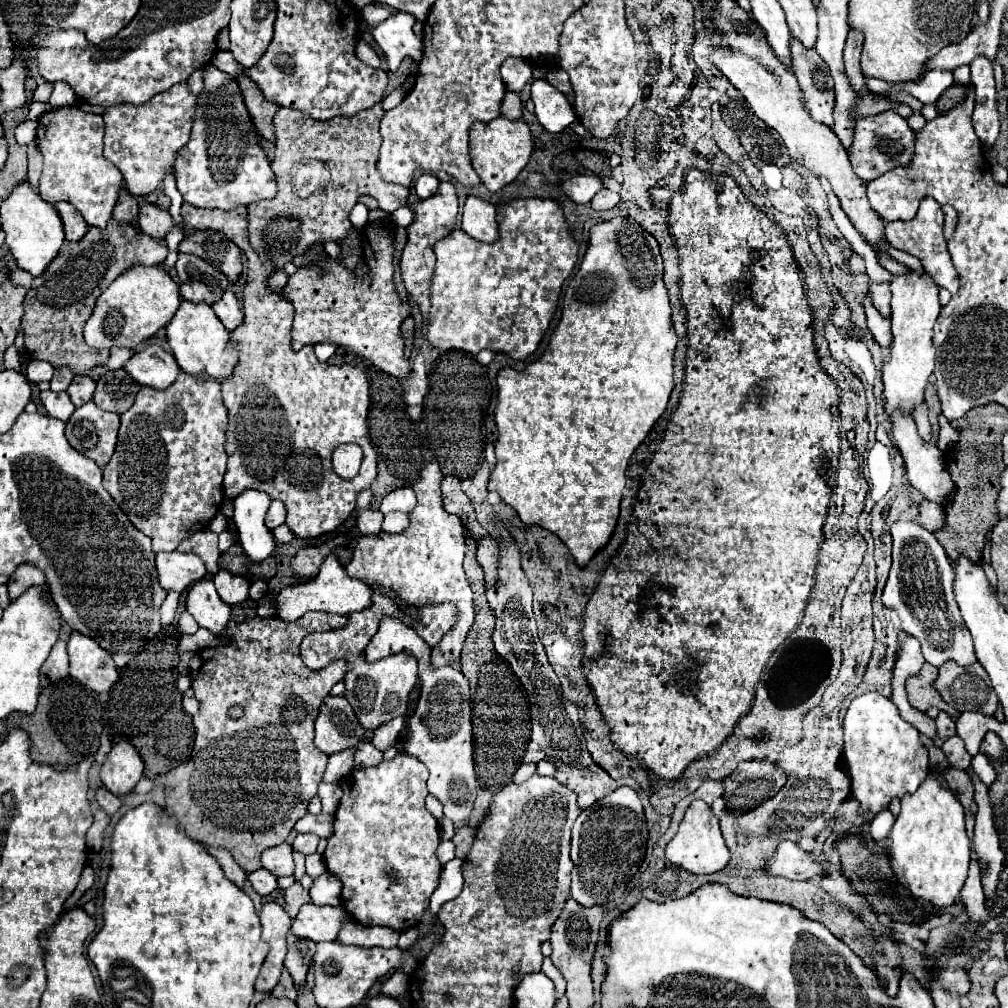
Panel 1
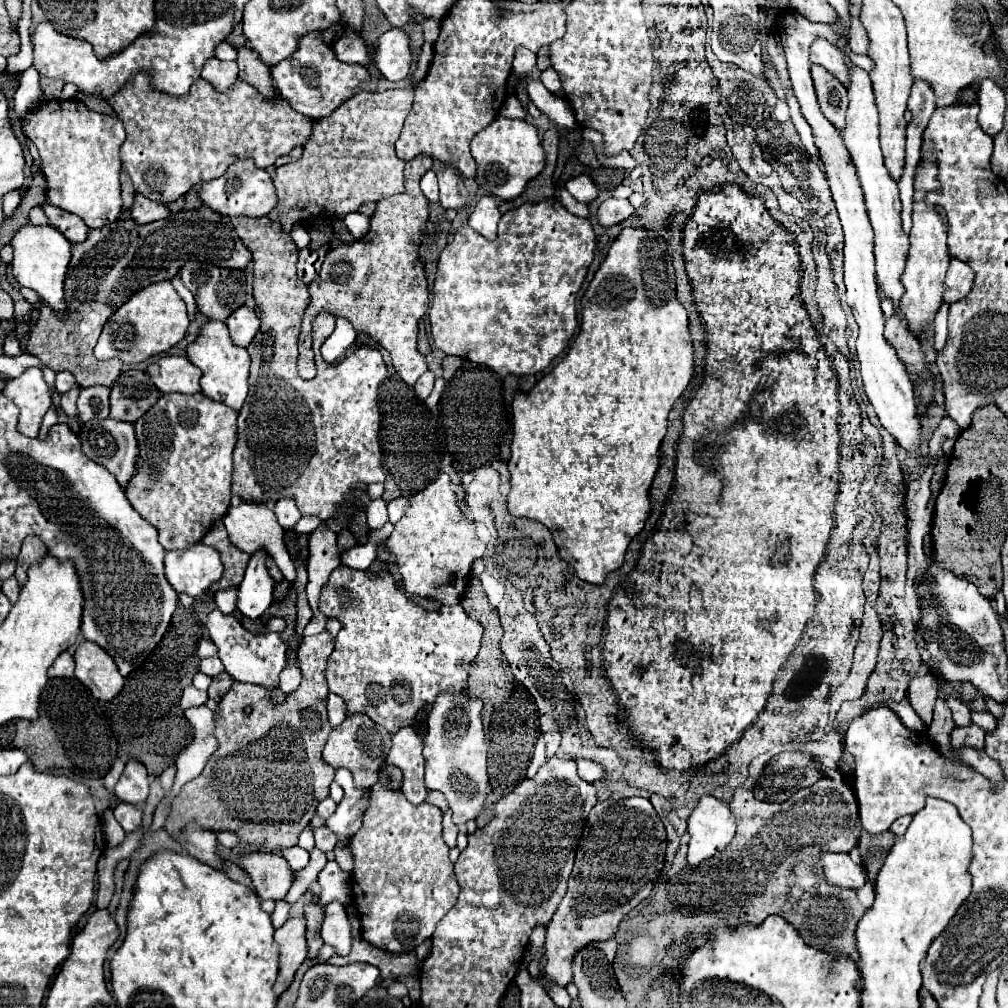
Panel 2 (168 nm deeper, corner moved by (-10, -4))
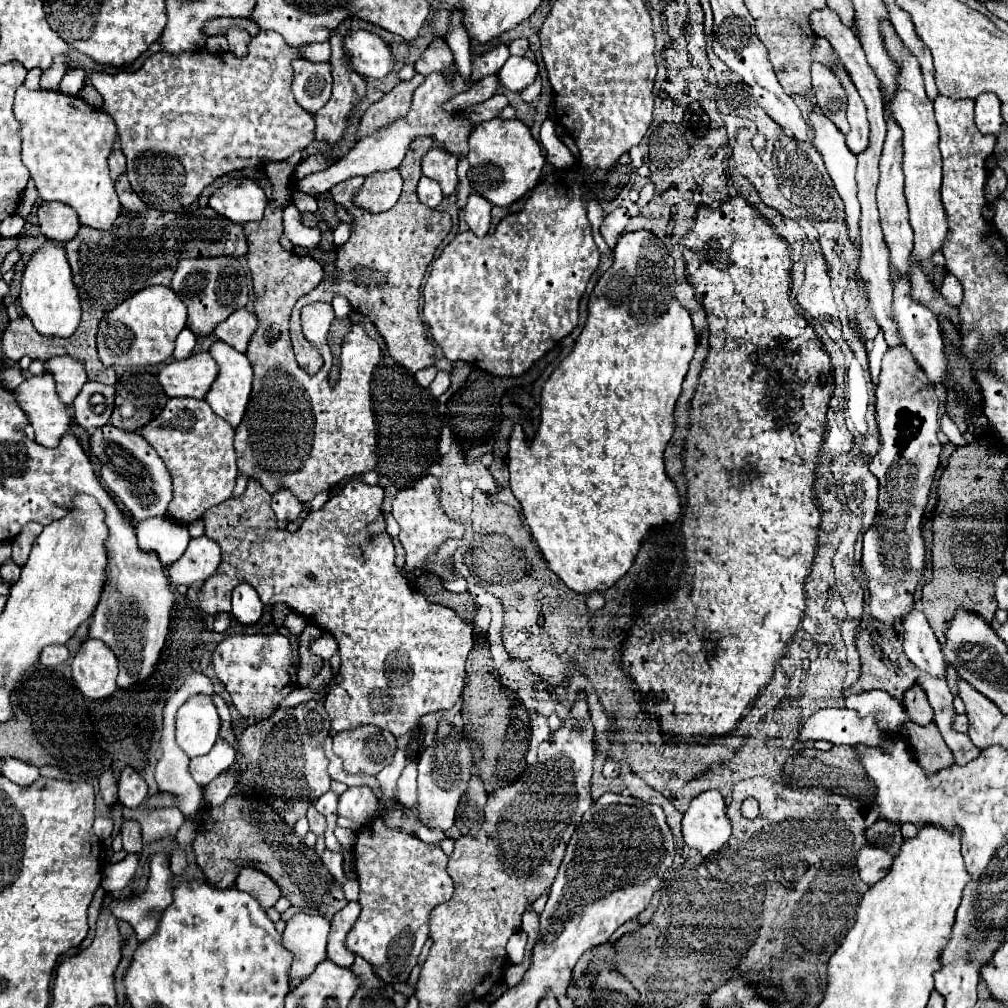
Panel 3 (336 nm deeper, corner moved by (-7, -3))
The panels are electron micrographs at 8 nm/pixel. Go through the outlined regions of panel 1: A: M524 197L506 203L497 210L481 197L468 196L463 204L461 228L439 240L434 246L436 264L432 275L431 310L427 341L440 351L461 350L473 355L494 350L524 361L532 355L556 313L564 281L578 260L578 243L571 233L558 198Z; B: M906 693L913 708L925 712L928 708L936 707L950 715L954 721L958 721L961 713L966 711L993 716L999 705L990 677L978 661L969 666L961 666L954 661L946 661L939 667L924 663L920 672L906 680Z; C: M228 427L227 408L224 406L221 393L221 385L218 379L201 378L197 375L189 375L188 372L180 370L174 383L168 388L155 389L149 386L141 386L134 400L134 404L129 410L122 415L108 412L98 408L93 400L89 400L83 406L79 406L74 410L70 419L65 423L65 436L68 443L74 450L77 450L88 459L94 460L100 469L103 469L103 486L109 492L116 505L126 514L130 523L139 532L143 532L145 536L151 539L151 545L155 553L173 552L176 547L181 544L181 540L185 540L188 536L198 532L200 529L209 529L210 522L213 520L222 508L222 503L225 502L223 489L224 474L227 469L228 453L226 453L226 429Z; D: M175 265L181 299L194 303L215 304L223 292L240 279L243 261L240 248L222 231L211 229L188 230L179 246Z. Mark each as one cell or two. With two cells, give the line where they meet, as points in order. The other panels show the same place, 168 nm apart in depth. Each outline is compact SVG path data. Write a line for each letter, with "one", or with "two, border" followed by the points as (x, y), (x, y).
A: two, border (498, 210), (495, 214), (498, 236), (491, 243), (475, 239), (461, 229)
B: two, border (939, 667), (937, 676), (933, 681), (933, 687), (947, 703), (960, 713)
C: two, border (120, 415), (114, 450), (103, 468)
D: two, border (179, 253), (190, 252), (201, 257), (217, 268), (227, 278), (230, 286)

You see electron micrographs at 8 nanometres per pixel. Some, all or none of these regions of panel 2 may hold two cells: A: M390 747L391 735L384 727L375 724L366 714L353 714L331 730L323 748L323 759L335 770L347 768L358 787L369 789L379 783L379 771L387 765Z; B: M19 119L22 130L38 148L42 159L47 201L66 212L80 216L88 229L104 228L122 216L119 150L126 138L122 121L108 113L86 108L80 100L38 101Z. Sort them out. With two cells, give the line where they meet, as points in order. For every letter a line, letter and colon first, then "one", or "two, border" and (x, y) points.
A: one
B: one

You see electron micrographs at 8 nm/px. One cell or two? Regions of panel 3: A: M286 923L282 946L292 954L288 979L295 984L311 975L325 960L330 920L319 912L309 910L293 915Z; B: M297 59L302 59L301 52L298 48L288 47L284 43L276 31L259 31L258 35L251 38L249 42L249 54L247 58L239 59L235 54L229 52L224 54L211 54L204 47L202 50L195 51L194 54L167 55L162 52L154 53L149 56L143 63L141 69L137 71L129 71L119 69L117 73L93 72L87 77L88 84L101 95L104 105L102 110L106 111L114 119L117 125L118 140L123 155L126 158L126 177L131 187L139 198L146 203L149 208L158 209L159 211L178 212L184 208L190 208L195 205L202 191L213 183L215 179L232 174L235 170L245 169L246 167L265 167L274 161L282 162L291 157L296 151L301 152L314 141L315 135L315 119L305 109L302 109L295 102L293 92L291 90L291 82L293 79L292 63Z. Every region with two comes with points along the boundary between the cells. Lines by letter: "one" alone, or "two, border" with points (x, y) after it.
A: one
B: one

